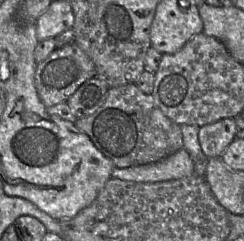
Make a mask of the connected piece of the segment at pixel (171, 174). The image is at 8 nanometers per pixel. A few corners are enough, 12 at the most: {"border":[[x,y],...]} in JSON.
{"border":[[183,147],[136,167],[114,168],[112,178],[154,183],[187,178],[195,164]]}

